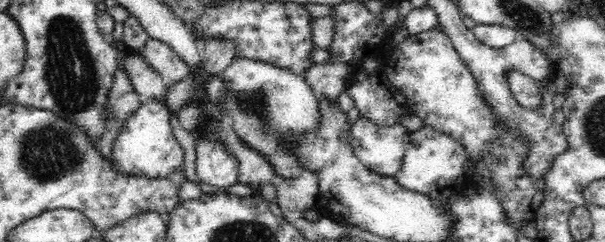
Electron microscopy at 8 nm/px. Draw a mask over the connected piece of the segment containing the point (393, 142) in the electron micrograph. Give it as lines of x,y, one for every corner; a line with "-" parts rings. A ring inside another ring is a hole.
357,119
350,127
354,154
373,173
393,177
403,163
405,149
411,141
411,132
402,124
380,127

